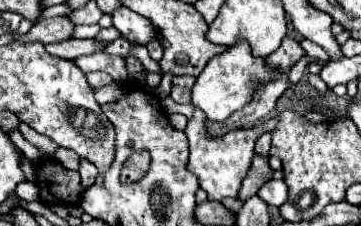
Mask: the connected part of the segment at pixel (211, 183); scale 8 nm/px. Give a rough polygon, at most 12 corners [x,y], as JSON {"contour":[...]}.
{"contour":[[206,114],[186,124],[188,170],[208,200],[236,198],[254,142],[279,117],[214,138]]}

